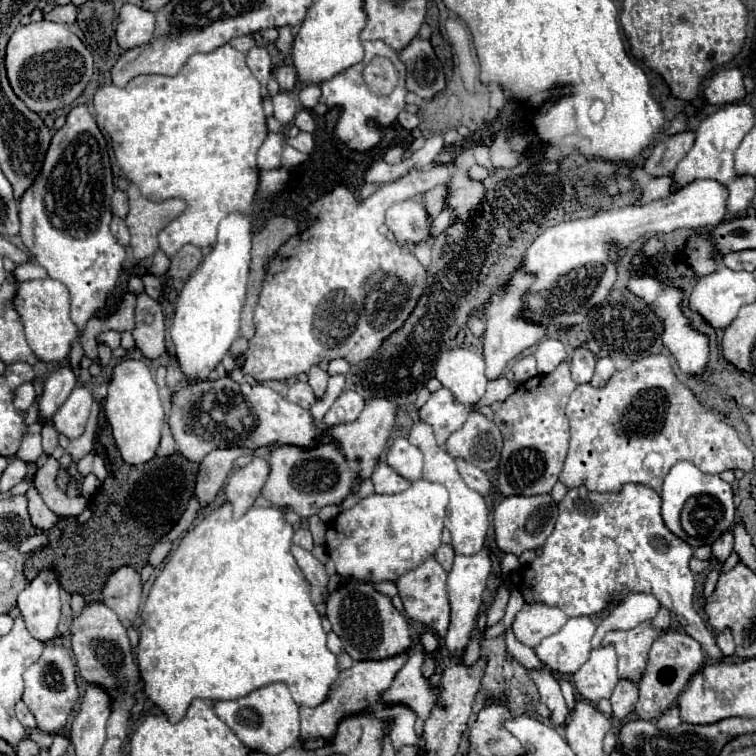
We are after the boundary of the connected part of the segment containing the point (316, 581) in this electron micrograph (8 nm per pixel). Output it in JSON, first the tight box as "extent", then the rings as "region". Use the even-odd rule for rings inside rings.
{"extent":[292,545,328,613],"region":[[[292,545],[292,555],[298,563],[298,567],[302,569],[304,577],[308,579],[308,583],[314,587],[312,589],[312,601],[316,605],[316,609],[320,613],[324,613],[324,595],[326,595],[326,583],[328,583],[328,573],[324,569],[324,565],[306,549],[300,549],[298,545]]]}

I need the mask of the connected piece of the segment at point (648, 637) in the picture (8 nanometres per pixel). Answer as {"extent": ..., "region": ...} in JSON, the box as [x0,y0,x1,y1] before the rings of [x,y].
{"extent":[600,621,666,685],"region":[[[644,621],[628,631],[608,631],[600,645],[614,645],[618,655],[618,677],[640,685],[644,669],[648,665],[648,651],[656,637],[662,637],[666,629],[658,629],[652,621]]]}

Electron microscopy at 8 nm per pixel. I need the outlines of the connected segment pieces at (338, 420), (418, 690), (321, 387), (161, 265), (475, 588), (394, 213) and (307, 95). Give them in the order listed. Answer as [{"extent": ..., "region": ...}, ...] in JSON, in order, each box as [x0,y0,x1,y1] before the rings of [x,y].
[{"extent":[324,391,364,427],"region":[[[344,391],[334,405],[330,407],[330,411],[324,415],[324,423],[328,427],[336,427],[336,425],[344,425],[344,423],[352,423],[358,419],[358,415],[364,409],[364,399],[354,393],[354,391]]]},{"extent":[380,651,442,733],"region":[[[412,651],[404,667],[396,673],[390,689],[380,697],[386,707],[408,705],[416,713],[416,733],[424,731],[424,721],[430,717],[430,711],[438,701],[436,691],[442,677],[442,667],[438,667],[438,673],[434,673],[432,679],[424,679],[420,671],[422,661],[424,651]]]},{"extent":[308,367,328,399],"region":[[[312,367],[308,373],[308,383],[312,391],[316,393],[316,399],[322,399],[326,393],[326,383],[328,383],[328,373],[322,371],[320,367]]]},{"extent":[150,251,170,277],"region":[[[156,251],[154,257],[152,257],[152,265],[150,265],[150,273],[156,275],[156,277],[162,277],[170,267],[170,259],[162,253],[162,251]]]},{"extent":[444,549,492,653],"region":[[[482,549],[476,555],[464,557],[464,555],[456,555],[454,557],[454,567],[448,573],[448,599],[450,599],[450,625],[448,625],[448,633],[444,637],[446,647],[450,649],[450,653],[460,653],[466,649],[466,643],[470,641],[470,633],[474,629],[474,619],[478,615],[480,603],[482,603],[482,593],[486,589],[486,579],[490,575],[492,563],[488,557],[488,549]]]},{"extent":[386,199,428,243],"region":[[[416,199],[396,203],[386,213],[386,225],[400,243],[416,243],[428,239],[428,221],[424,205]]]},{"extent":[300,85,320,109],"region":[[[306,85],[302,91],[300,91],[300,101],[302,101],[302,105],[306,107],[306,109],[312,109],[316,103],[318,103],[318,99],[320,99],[320,87],[318,85]]]}]

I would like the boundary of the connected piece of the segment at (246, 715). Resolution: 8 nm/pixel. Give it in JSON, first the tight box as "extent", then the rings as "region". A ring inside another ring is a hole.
{"extent":[214,683,300,755],"region":[[[268,683],[238,701],[216,701],[214,711],[246,747],[260,749],[266,755],[282,753],[284,749],[296,745],[300,737],[298,705],[284,683]]]}

